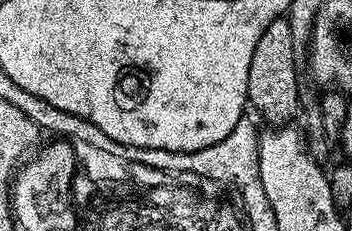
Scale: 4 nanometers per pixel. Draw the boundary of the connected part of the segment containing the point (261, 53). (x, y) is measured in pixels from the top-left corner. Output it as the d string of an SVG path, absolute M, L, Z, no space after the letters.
M286 17L274 19L261 33L257 49L253 49L253 61L249 61L249 89L247 102L263 114L264 124L291 125L299 111L299 75L295 72L297 48L293 41L293 29Z

